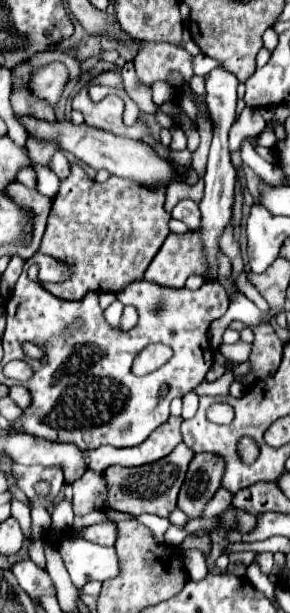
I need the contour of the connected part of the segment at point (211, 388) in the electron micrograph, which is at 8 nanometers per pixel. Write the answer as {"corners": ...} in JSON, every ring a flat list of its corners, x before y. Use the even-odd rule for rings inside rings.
{"corners":[[228,370,222,378,218,378,216,382,202,382,194,392,198,396,204,396,204,394,210,394,210,396,222,396,222,394,228,394,228,386,234,382,234,376,232,376,232,370]]}

